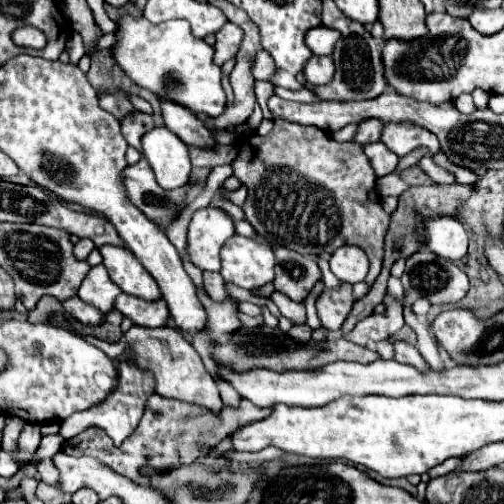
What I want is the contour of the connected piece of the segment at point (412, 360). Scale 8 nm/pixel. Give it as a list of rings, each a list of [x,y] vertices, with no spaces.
[[[394,342],[394,350],[396,350],[396,356],[394,356],[396,362],[410,364],[410,366],[418,368],[420,372],[428,372],[430,370],[430,366],[426,364],[426,360],[422,358],[422,354],[414,346],[404,344],[404,342]]]

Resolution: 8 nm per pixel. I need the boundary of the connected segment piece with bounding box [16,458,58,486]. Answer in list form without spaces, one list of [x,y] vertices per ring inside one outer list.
[[[32,458],[32,460],[28,460],[28,462],[20,462],[20,460],[16,460],[16,464],[18,464],[18,468],[30,466],[30,464],[36,466],[36,470],[38,470],[42,482],[46,482],[46,484],[50,484],[50,486],[56,486],[56,482],[58,482],[58,470],[54,468],[52,460],[40,460],[40,462],[36,462],[36,460]]]

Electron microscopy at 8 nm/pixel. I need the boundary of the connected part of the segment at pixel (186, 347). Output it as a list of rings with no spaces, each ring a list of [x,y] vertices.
[[[134,326],[122,336],[120,344],[110,344],[110,342],[104,342],[100,338],[94,338],[94,336],[84,336],[84,338],[88,342],[92,342],[96,348],[100,348],[110,360],[116,360],[124,352],[126,344],[132,346],[130,360],[134,360],[142,368],[148,368],[150,372],[154,372],[154,376],[156,376],[156,394],[166,396],[166,398],[178,398],[178,400],[202,404],[210,410],[214,410],[214,412],[218,412],[222,408],[218,388],[216,388],[212,376],[206,372],[206,368],[200,360],[200,354],[194,350],[194,346],[188,340],[184,340],[184,336],[178,332],[178,328],[142,328],[142,326]]]

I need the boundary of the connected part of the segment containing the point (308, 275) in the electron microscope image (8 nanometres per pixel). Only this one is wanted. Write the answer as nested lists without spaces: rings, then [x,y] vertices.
[[[272,246],[272,252],[276,256],[276,278],[272,282],[274,288],[292,300],[302,302],[320,280],[318,264],[310,256],[302,256],[282,246]]]

